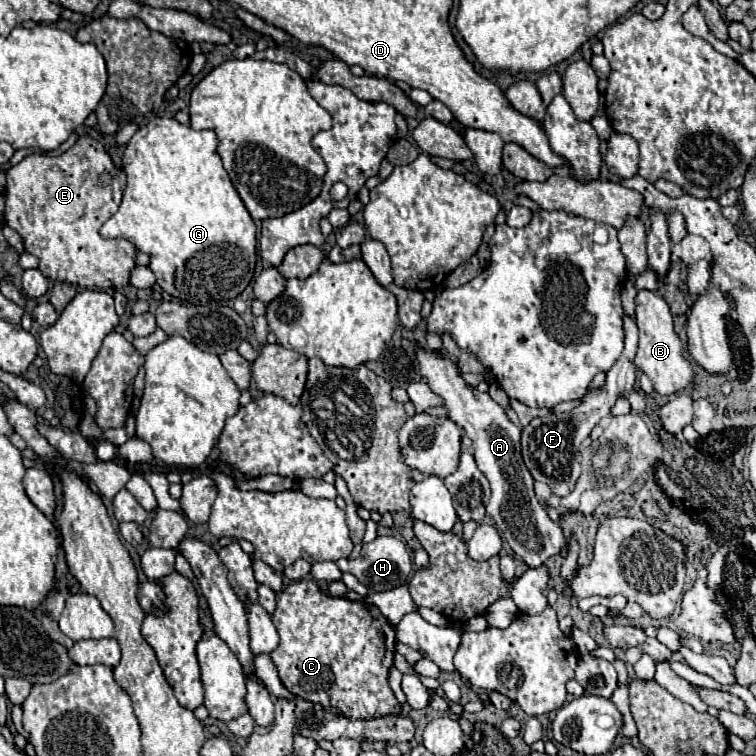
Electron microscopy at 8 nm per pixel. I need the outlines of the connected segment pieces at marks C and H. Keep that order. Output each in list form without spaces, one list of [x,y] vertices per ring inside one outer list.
[[[304,579],[304,581],[292,581],[284,587],[284,591],[276,593],[276,611],[272,613],[272,623],[276,625],[278,629],[278,635],[280,635],[280,643],[278,647],[270,653],[276,669],[278,669],[278,675],[280,675],[280,681],[282,685],[296,697],[304,699],[304,701],[312,701],[312,703],[320,703],[322,707],[336,707],[344,717],[350,717],[350,719],[376,719],[376,717],[386,717],[386,715],[398,715],[402,711],[396,695],[392,693],[390,685],[388,685],[388,673],[394,665],[394,647],[396,647],[396,631],[394,627],[388,623],[388,619],[382,615],[382,611],[376,607],[376,605],[366,605],[364,603],[368,601],[350,601],[350,599],[336,599],[336,597],[330,597],[330,595],[324,595],[318,587],[316,581],[312,579]]]
[[[376,537],[372,543],[362,547],[362,553],[358,559],[348,561],[348,559],[340,559],[338,561],[340,571],[350,571],[358,577],[358,581],[368,587],[370,591],[390,591],[396,589],[404,583],[408,583],[410,575],[412,575],[412,559],[410,553],[406,549],[406,545],[396,539],[396,537]]]

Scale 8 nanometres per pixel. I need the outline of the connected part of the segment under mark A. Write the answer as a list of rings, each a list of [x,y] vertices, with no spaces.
[[[416,347],[416,359],[422,379],[438,397],[442,397],[444,409],[448,411],[448,419],[462,427],[472,439],[476,465],[488,477],[492,487],[492,497],[486,505],[486,513],[492,517],[494,527],[504,535],[512,551],[522,557],[528,567],[538,567],[538,563],[556,557],[566,545],[566,539],[562,535],[562,529],[548,517],[544,505],[534,495],[534,479],[520,455],[522,429],[508,419],[506,411],[488,395],[488,392],[480,392],[470,387],[464,381],[458,363],[448,359],[444,351],[438,353],[426,347]]]

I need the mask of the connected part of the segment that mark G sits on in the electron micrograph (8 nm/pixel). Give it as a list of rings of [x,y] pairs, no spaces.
[[[172,116],[156,117],[153,118],[144,127],[140,127],[134,137],[130,139],[124,155],[122,155],[122,169],[126,173],[126,189],[124,189],[124,199],[120,203],[120,209],[102,225],[100,229],[100,235],[106,237],[106,239],[116,239],[116,237],[122,237],[122,239],[128,239],[130,243],[136,245],[138,251],[146,253],[150,257],[150,271],[156,275],[156,283],[162,287],[162,291],[166,291],[168,295],[180,299],[180,301],[186,301],[186,303],[192,303],[192,305],[198,305],[198,303],[206,303],[206,301],[226,301],[226,299],[234,299],[238,297],[252,281],[254,277],[254,265],[256,265],[256,225],[248,209],[242,205],[242,199],[238,197],[238,191],[234,189],[228,173],[224,171],[222,167],[222,159],[216,151],[216,133],[214,131],[196,131],[188,125],[182,125],[178,123]]]

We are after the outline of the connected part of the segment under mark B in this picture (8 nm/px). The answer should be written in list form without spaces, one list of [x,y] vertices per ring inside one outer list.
[[[638,291],[636,295],[636,323],[640,329],[640,343],[636,353],[636,367],[642,369],[652,381],[654,389],[660,395],[670,395],[676,391],[682,391],[692,381],[692,365],[682,355],[682,341],[674,333],[672,327],[672,315],[666,301],[654,293],[654,291]]]

